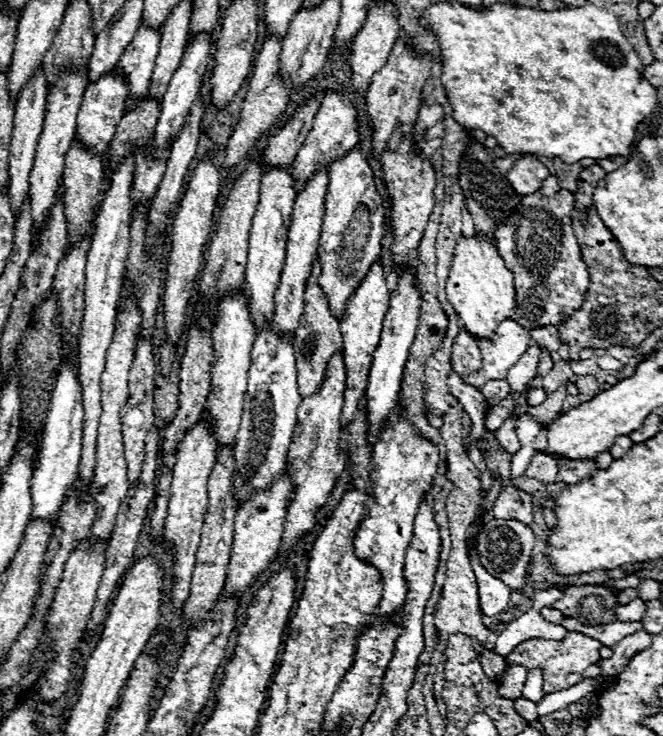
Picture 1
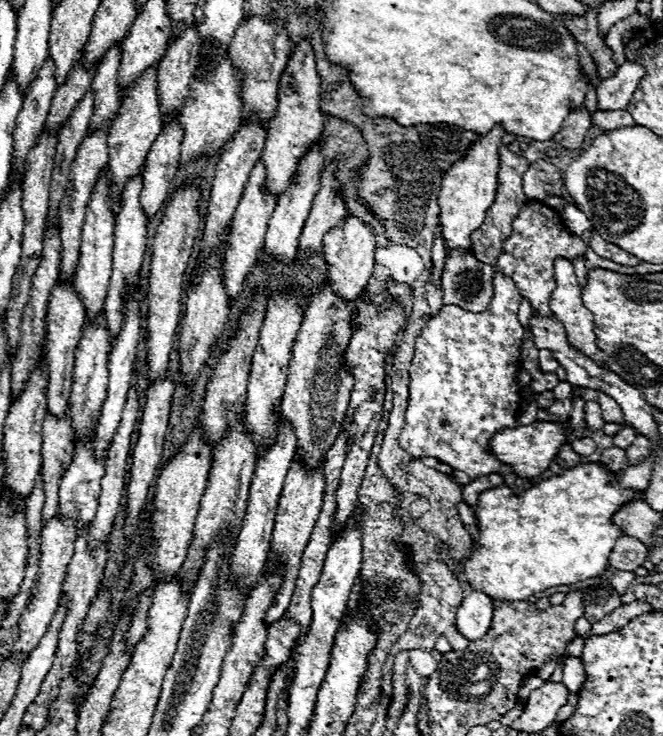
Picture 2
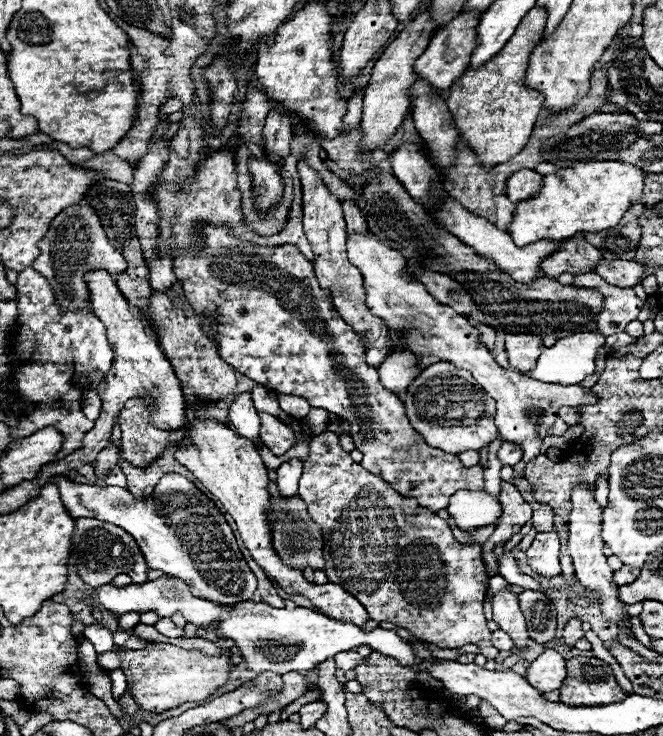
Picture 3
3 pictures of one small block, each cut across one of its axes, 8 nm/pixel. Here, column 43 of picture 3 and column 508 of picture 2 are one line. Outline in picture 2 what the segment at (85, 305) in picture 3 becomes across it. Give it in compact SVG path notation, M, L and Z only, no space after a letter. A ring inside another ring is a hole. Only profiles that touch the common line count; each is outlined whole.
M530 200L524 206L524 212L514 220L512 224L512 236L504 242L504 254L498 258L494 270L504 272L506 276L512 276L516 280L518 292L530 300L532 310L538 314L552 314L548 308L548 300L552 290L556 288L554 284L554 258L574 258L574 256L584 256L586 244L570 234L562 220L558 220L558 212L554 212L550 206L540 204L536 200Z

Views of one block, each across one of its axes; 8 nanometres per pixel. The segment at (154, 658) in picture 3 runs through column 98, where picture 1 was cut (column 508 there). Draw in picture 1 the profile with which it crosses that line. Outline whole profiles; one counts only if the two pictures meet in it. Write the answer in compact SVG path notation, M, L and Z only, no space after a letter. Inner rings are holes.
M568 632L562 642L556 640L544 640L544 638L530 638L518 644L508 656L506 664L510 666L524 666L524 668L538 668L544 676L544 694L566 690L578 682L582 682L582 672L596 664L600 660L600 648L602 642L596 638L590 638L580 632Z

